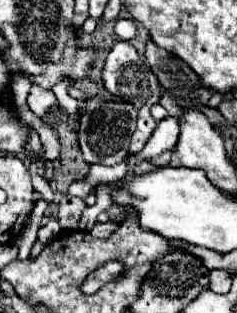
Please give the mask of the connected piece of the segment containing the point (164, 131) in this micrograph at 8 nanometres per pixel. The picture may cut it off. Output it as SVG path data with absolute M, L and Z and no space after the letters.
M164 118L162 122L158 122L154 134L150 136L148 144L144 146L144 150L136 156L130 158L132 164L138 164L142 160L148 160L150 156L158 156L166 150L174 150L176 142L178 142L178 134L180 134L180 126L178 126L178 120L176 118Z

